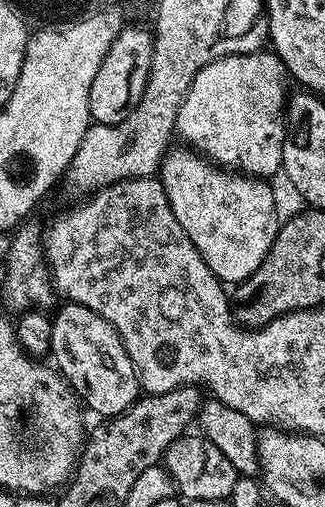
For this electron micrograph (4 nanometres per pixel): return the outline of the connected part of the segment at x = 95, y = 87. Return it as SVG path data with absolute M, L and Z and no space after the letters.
M131 24L122 28L107 56L103 56L103 64L99 64L99 72L95 72L95 81L91 83L89 116L93 122L119 124L119 120L126 118L135 104L139 104L139 96L143 96L143 88L147 88L152 55L152 33L141 33Z

